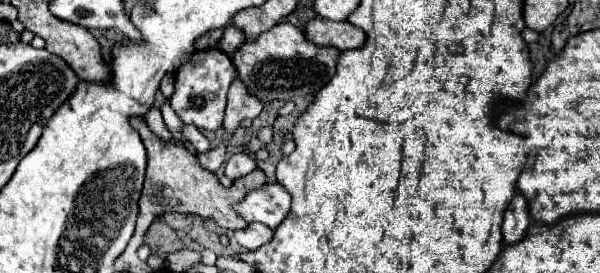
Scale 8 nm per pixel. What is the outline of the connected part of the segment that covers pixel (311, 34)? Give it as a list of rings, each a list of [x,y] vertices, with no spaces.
[[[321,17],[311,19],[305,25],[303,33],[309,43],[315,43],[319,47],[335,47],[341,53],[347,49],[357,49],[365,41],[365,33],[353,27],[351,23],[347,21],[337,23],[337,21],[327,21]]]

